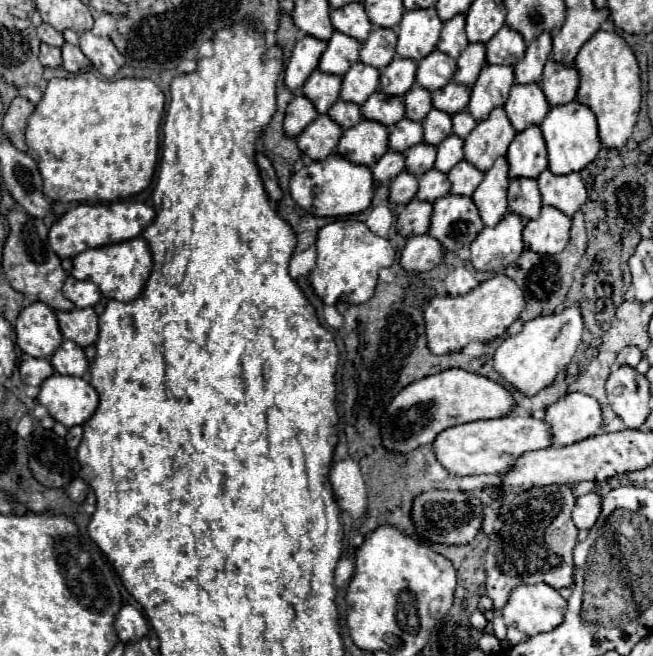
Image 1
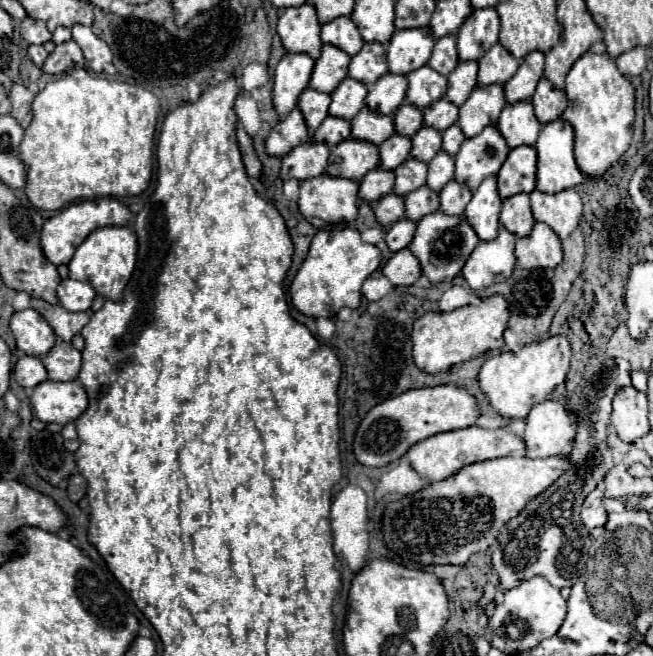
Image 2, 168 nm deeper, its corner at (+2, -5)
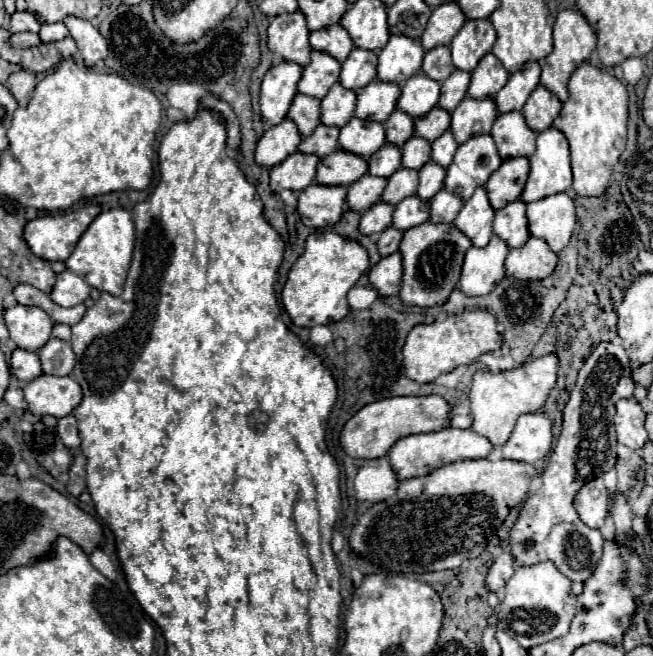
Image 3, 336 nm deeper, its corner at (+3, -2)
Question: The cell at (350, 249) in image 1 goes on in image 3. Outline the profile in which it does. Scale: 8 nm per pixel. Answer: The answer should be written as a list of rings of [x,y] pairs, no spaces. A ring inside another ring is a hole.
[[[314,231],[308,235],[304,253],[292,265],[282,289],[282,305],[292,323],[296,327],[314,327],[344,319],[350,311],[346,293],[368,267],[368,253],[360,243],[344,239],[334,231]]]

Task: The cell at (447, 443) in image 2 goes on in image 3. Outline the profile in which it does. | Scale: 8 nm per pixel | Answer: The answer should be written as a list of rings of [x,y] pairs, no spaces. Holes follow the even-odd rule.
[[[444,427],[440,431],[434,433],[420,433],[420,435],[408,435],[400,441],[396,441],[392,445],[392,449],[388,451],[388,459],[390,465],[396,473],[396,477],[400,481],[410,479],[410,477],[420,477],[420,475],[428,475],[434,469],[454,463],[454,461],[466,461],[466,459],[484,459],[488,453],[492,451],[492,445],[488,443],[488,439],[484,439],[482,435],[474,433],[472,429],[452,429],[452,427]]]

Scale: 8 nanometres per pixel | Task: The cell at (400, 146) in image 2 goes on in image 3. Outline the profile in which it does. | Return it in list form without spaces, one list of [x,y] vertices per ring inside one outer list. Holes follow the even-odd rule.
[[[386,143],[368,159],[368,173],[376,177],[388,179],[394,171],[400,169],[400,149],[396,145]]]

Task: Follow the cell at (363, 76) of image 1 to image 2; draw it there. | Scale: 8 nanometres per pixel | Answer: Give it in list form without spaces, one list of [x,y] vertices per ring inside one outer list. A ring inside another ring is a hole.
[[[345,78],[331,94],[333,102],[329,106],[329,114],[351,120],[365,106],[365,98],[367,86],[363,82],[357,82],[355,78]]]

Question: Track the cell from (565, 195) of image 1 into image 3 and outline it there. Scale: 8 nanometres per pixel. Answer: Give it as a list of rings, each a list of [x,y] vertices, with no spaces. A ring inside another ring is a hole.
[[[556,193],[526,205],[530,235],[544,239],[554,253],[560,253],[576,225],[576,207],[568,193]]]

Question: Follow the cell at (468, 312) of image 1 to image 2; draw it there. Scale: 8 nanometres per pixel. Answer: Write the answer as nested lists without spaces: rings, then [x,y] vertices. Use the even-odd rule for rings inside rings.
[[[501,294],[483,298],[477,306],[463,306],[451,312],[427,312],[413,324],[413,360],[429,374],[451,368],[457,362],[471,360],[473,356],[485,354],[487,350],[501,348],[503,332],[509,322],[509,308]]]

